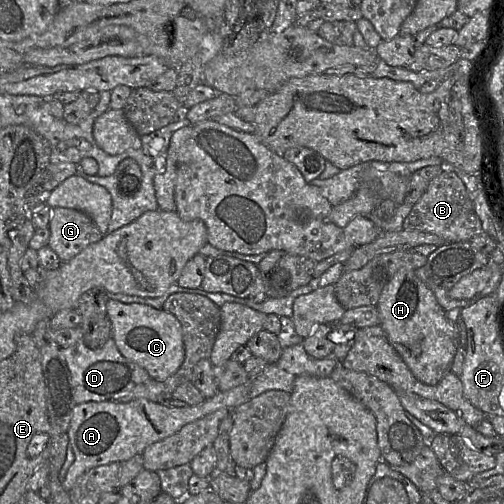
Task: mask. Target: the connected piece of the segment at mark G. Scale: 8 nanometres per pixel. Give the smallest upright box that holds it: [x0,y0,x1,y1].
[49,207,103,262]

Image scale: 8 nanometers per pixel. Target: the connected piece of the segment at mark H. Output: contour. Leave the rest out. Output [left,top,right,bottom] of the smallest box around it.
[376,270,458,385]

